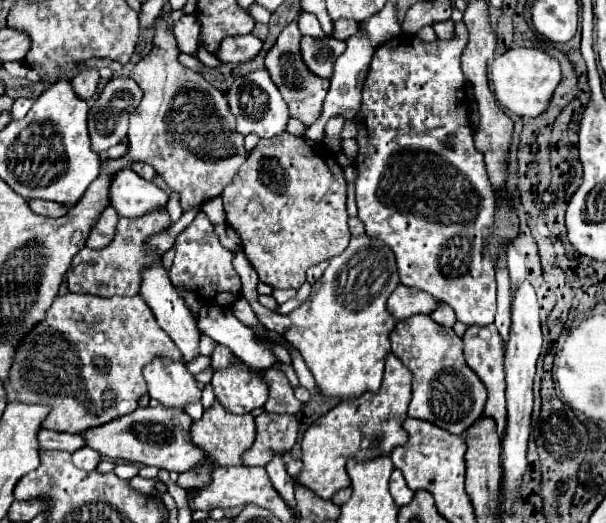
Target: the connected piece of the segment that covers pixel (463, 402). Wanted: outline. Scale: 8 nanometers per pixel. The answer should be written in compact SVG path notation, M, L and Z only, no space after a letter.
M415 315L399 321L391 335L393 355L413 373L413 399L409 417L429 421L453 435L463 435L481 415L487 401L483 381L469 369L463 357L463 341L453 329L441 327L431 317Z

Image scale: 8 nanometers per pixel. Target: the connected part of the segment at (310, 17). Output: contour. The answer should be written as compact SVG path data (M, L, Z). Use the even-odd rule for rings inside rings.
M303 11L299 15L299 29L301 29L303 35L309 35L309 37L317 37L317 39L325 39L327 37L323 33L323 29L321 29L321 25L319 25L319 21L317 21L317 17L313 13L305 13Z

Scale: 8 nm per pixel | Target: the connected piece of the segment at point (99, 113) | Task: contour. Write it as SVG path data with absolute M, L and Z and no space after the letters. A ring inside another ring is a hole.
M113 77L105 89L101 91L99 99L95 101L91 113L89 113L89 135L91 135L91 145L95 153L105 153L109 147L125 141L127 137L127 121L137 103L141 101L143 91L141 87L131 79L131 77Z

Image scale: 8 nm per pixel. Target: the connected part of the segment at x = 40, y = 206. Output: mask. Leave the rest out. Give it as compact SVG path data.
M29 201L31 209L39 215L49 215L49 217L63 217L67 213L67 207L57 205L53 201Z

